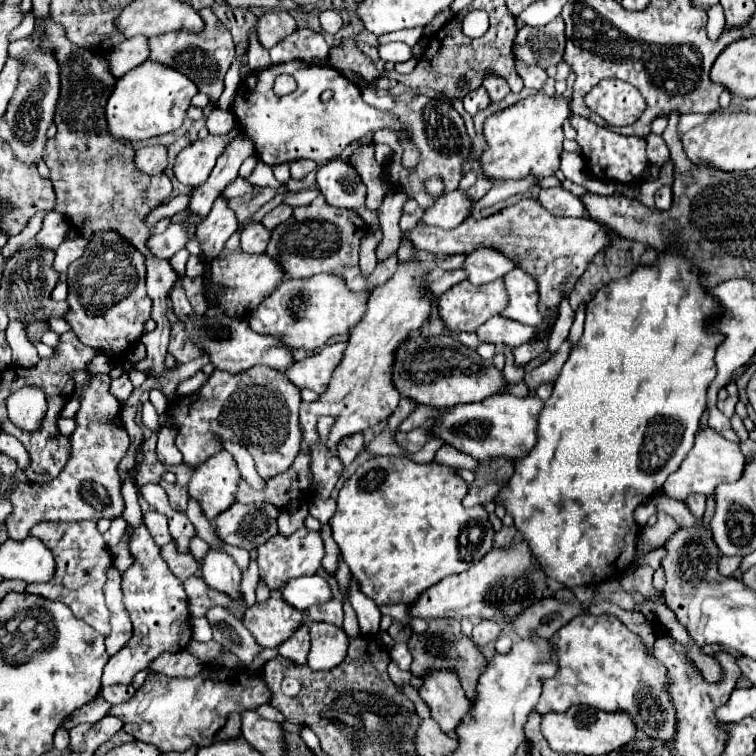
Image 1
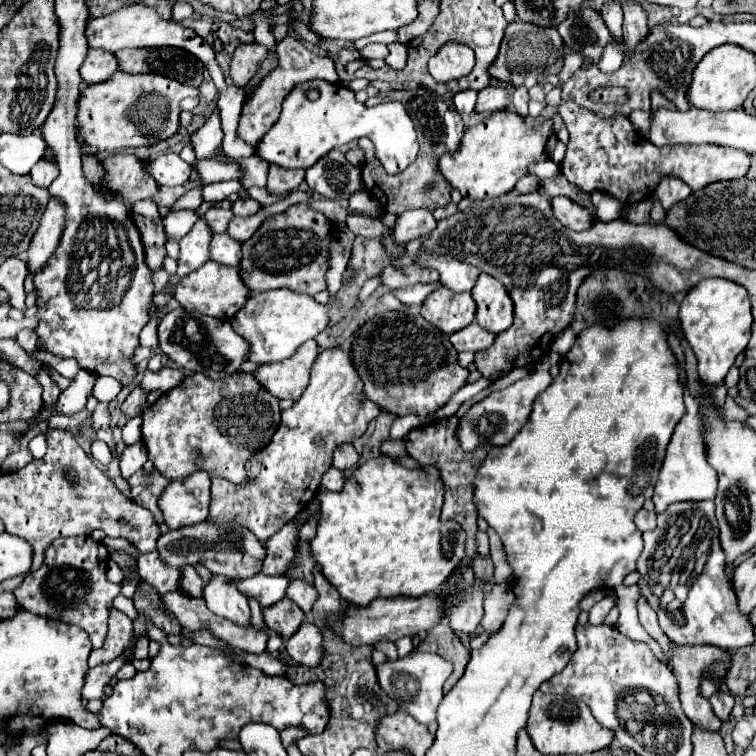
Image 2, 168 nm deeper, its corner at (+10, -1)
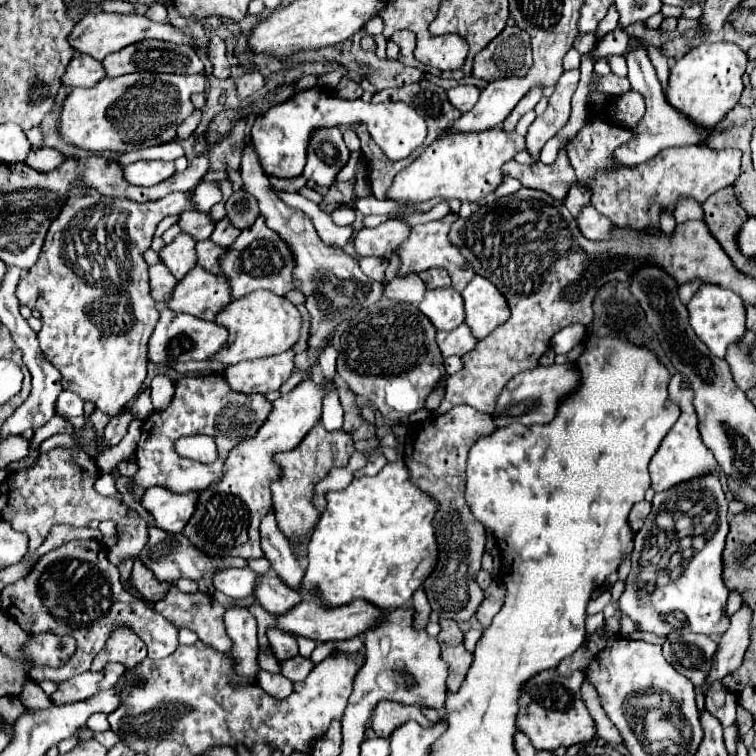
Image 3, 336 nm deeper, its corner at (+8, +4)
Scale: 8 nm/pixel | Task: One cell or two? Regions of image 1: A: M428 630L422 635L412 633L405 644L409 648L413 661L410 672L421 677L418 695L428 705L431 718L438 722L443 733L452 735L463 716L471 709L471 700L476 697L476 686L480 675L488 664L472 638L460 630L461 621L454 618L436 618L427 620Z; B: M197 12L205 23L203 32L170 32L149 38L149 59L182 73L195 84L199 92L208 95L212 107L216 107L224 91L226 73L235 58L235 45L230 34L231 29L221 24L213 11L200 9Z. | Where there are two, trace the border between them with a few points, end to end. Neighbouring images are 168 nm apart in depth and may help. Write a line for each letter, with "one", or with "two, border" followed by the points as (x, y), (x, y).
A: two, border (421, 678), (431, 668), (452, 669), (458, 677), (464, 694), (471, 699)
B: one

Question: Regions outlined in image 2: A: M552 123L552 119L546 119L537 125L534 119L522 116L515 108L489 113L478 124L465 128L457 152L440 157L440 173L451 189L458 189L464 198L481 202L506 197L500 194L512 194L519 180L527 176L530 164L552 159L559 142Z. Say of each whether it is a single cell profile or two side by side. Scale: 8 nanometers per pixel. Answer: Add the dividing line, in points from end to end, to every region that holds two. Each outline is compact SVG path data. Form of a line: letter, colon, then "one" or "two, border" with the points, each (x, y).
A: one

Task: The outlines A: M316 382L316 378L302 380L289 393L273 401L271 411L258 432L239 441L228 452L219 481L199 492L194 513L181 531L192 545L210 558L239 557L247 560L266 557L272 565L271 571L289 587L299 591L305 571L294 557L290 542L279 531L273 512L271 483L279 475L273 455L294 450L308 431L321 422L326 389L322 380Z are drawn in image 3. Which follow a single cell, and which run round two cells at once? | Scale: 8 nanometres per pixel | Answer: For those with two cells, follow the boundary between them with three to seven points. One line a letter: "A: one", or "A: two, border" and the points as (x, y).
A: two, border (272, 510), (261, 519), (258, 525), (263, 556)

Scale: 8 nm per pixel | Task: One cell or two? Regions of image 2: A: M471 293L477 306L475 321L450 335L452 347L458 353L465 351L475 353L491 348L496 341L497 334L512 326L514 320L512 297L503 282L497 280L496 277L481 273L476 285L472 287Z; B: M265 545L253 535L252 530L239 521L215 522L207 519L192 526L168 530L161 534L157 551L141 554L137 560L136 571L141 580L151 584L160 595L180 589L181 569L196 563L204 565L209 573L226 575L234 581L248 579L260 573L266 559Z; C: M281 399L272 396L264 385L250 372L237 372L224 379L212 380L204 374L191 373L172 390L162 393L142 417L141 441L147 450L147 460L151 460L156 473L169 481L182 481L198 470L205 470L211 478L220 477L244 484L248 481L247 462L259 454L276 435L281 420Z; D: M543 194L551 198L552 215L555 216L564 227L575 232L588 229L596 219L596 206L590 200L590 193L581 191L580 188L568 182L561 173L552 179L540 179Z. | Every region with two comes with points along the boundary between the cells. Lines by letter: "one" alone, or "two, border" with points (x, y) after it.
A: two, border (474, 321), (477, 321), (483, 327), (496, 334)
B: two, border (158, 551), (159, 555), (168, 564), (173, 565), (179, 570)
C: one
D: two, border (551, 199), (556, 195), (566, 195), (581, 205), (594, 219)

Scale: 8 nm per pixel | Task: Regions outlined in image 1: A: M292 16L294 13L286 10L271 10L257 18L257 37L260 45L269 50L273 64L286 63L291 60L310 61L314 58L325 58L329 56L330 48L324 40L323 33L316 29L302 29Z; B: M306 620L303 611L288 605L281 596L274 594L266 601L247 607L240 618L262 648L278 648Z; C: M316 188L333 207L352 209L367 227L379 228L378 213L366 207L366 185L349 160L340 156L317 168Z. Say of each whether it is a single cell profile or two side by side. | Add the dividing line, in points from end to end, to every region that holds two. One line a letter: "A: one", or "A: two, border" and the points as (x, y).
A: two, border (299, 26), (283, 39), (268, 49)
B: one
C: one

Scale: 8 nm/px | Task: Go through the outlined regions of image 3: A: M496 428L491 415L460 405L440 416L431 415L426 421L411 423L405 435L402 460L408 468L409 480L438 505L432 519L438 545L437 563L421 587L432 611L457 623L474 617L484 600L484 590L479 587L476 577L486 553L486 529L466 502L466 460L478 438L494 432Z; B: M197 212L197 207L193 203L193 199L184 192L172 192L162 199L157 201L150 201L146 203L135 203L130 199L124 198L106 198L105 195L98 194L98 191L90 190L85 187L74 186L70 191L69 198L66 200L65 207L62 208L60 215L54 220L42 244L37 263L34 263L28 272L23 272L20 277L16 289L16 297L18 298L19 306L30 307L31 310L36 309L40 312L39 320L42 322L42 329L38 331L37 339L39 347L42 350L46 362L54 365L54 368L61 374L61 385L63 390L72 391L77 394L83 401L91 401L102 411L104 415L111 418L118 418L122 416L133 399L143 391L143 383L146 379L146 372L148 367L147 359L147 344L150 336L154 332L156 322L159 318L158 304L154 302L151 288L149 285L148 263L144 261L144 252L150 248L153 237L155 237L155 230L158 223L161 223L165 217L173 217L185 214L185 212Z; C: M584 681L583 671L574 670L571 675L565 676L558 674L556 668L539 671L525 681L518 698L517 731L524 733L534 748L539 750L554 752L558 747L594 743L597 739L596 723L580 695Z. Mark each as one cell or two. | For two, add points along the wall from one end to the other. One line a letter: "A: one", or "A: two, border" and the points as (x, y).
A: one
B: one
C: one

